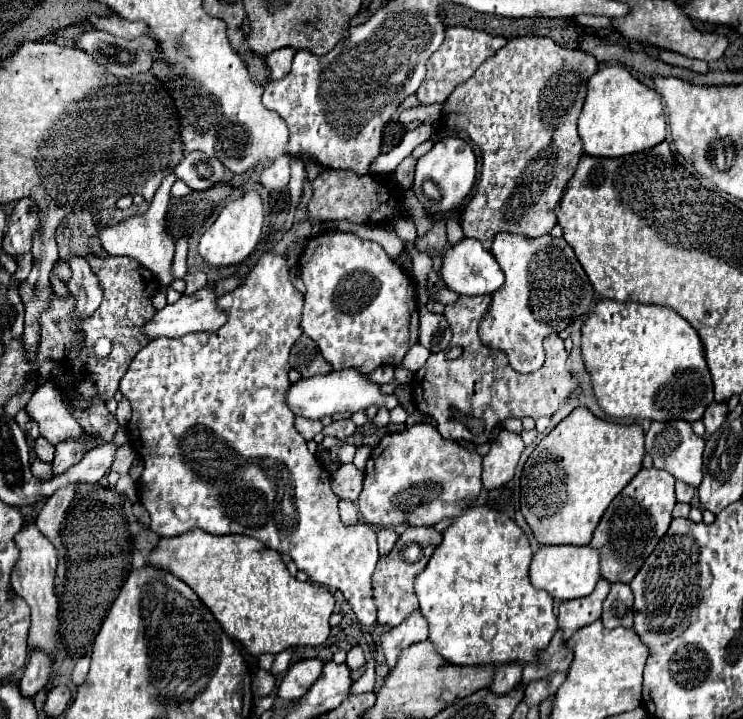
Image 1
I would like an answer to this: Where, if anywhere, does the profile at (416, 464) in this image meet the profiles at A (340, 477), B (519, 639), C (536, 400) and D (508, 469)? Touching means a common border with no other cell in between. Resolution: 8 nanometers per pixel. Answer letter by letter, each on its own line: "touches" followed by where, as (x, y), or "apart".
A: touches (361, 485)
B: touches (462, 511)
C: touches (444, 437)
D: touches (481, 473)

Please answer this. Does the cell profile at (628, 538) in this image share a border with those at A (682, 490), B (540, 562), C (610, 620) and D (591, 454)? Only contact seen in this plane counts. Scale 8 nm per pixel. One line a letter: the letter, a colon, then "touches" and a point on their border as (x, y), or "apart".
A: touches (674, 491)
B: touches (599, 558)
C: touches (620, 582)
D: touches (611, 502)

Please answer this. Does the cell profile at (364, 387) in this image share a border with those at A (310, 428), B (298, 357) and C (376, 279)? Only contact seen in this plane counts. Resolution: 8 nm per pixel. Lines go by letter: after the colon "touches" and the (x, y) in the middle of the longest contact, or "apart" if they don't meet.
A: touches (308, 418)
B: touches (316, 375)
C: touches (349, 368)

